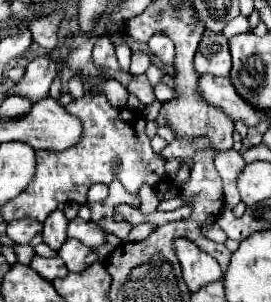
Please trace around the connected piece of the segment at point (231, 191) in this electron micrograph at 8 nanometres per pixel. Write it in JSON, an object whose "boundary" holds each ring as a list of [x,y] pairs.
{"boundary":[[[230,148],[226,152],[218,152],[214,156],[214,166],[220,172],[222,182],[224,182],[224,200],[226,200],[228,208],[234,208],[234,204],[240,202],[240,194],[238,194],[238,188],[236,188],[236,178],[238,178],[238,172],[244,168],[244,164],[246,162],[242,160],[240,152],[234,150],[234,148]]]}

